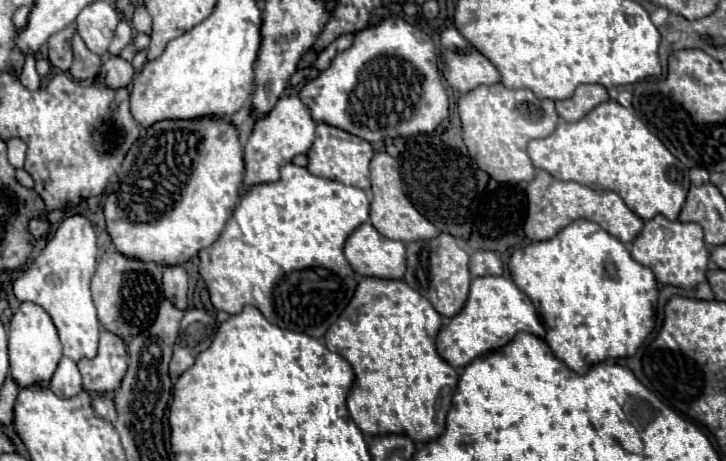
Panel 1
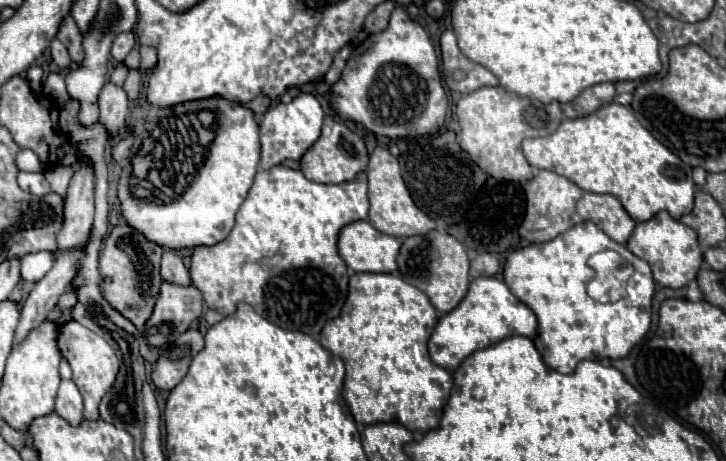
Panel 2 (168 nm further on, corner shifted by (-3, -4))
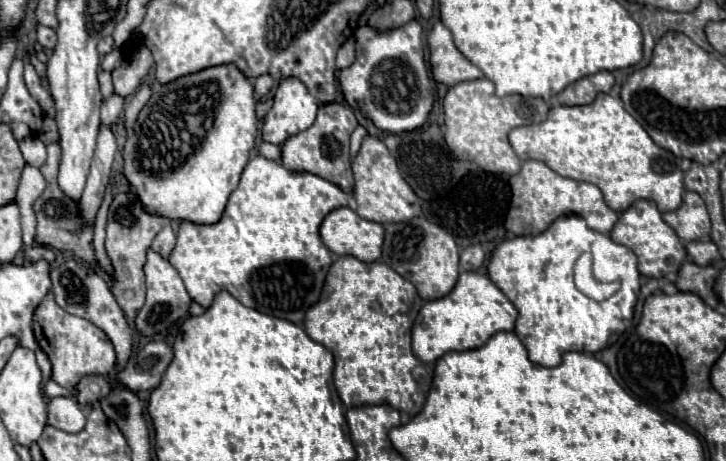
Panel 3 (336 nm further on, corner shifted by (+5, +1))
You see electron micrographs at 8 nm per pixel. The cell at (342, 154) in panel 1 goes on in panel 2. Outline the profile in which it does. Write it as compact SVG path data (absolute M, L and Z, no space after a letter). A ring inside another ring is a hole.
M325 116L321 138L301 158L301 172L311 182L343 184L343 182L355 180L361 172L365 172L367 162L369 162L369 154L367 154L363 138L359 134L355 134L343 120L339 120L335 116Z

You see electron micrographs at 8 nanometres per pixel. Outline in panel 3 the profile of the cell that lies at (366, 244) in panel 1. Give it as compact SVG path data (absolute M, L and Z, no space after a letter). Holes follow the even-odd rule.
M337 207L325 215L319 227L321 241L335 255L355 255L365 263L381 257L383 225L361 219L349 207Z

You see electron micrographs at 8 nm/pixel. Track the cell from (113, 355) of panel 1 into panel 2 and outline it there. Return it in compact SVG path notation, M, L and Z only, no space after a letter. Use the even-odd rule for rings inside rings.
M71 322L71 324L63 324L63 328L59 328L59 348L63 352L63 356L67 358L67 362L71 364L73 370L73 382L79 386L81 394L83 394L83 402L85 402L85 416L95 420L99 418L97 406L99 400L111 390L115 376L119 372L119 358L115 354L115 350L107 344L107 340L103 340L101 336L97 336L95 332L91 332L89 328L85 328L79 322Z

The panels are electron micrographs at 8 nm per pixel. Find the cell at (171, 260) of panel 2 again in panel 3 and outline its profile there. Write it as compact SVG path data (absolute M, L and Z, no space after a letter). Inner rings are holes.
M165 225L165 227L157 233L157 237L153 239L153 245L151 245L151 247L155 247L155 251L159 251L163 257L169 257L171 247L175 247L175 233L173 233L171 225Z

